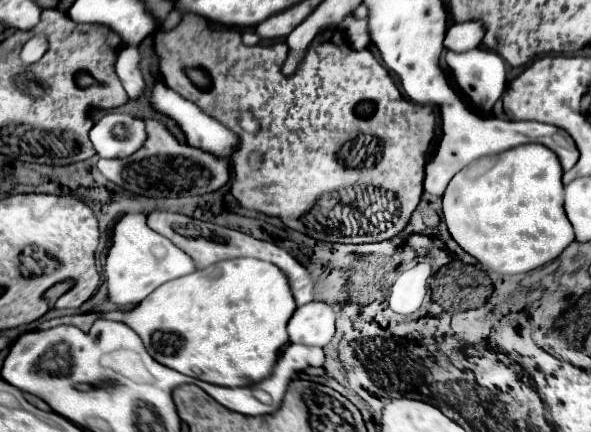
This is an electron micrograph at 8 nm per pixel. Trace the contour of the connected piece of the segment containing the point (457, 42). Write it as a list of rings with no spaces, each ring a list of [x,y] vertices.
[[[478,21],[456,23],[446,29],[444,47],[448,51],[456,51],[456,53],[476,49],[482,43],[482,35],[484,35],[484,25]]]

